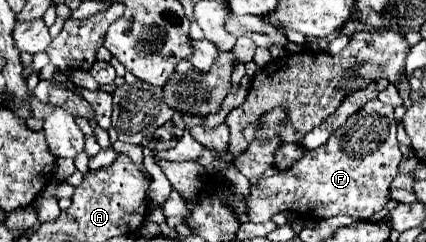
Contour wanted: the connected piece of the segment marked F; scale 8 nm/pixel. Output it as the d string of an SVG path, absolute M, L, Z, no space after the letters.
M368 100L356 114L352 114L346 124L336 128L328 142L316 150L306 152L298 162L294 162L288 170L282 170L278 174L260 178L256 184L250 186L250 196L246 198L248 206L248 220L250 222L268 222L274 214L290 210L298 212L302 218L312 218L312 214L320 220L338 216L338 214L348 214L356 216L362 220L368 220L372 214L380 212L388 198L386 190L390 182L398 174L398 164L402 160L402 152L398 150L398 140L396 140L396 124L394 124L394 108L382 104L380 100Z

